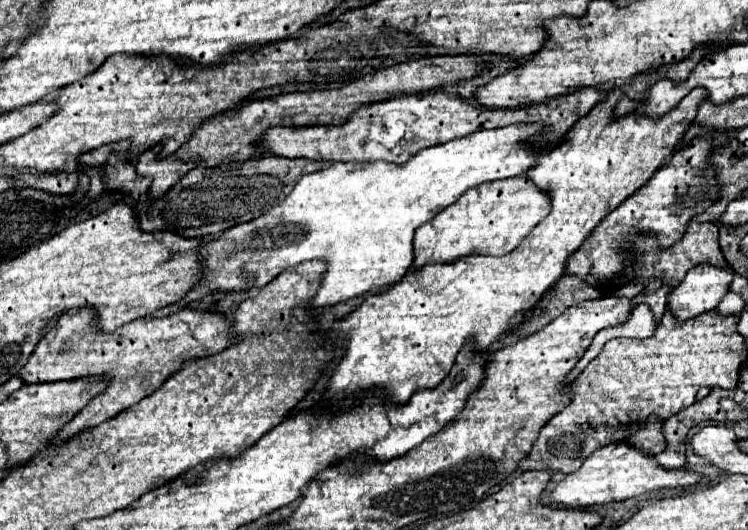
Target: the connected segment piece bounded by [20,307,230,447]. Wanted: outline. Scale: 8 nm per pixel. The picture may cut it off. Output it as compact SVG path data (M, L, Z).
M72 309L58 317L58 321L46 331L38 341L34 353L28 357L26 365L20 369L20 379L26 385L48 383L48 381L68 381L82 377L108 377L108 387L96 395L84 409L80 409L48 443L56 447L66 443L70 437L78 435L88 427L96 427L106 419L112 419L118 411L138 403L144 395L150 395L160 381L164 381L184 359L196 355L212 355L228 345L230 323L226 317L208 311L180 309L178 313L152 321L132 321L116 329L114 333L94 331L94 313L88 309Z

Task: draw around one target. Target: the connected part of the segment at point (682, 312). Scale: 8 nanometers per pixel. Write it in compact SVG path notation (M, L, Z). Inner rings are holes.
M710 265L690 269L684 281L668 295L668 311L676 321L686 321L704 311L712 311L728 293L732 275L732 269L716 269Z

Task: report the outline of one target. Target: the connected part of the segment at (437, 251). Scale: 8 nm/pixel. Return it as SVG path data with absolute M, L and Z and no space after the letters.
M526 175L472 187L430 223L416 229L412 265L422 269L426 263L452 263L466 255L506 255L548 215L548 207L548 195L528 181Z

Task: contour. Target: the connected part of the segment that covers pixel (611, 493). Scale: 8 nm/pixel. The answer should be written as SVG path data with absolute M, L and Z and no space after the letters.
M610 443L600 449L596 449L590 457L584 459L582 467L574 473L568 473L566 479L562 479L554 491L552 491L552 503L566 507L566 509L584 509L594 505L608 505L616 501L626 501L650 491L658 489L676 489L694 485L700 481L702 475L690 473L684 469L676 471L664 471L658 463L654 463L652 457L648 457L642 451L636 451L636 447L628 447L626 443Z

